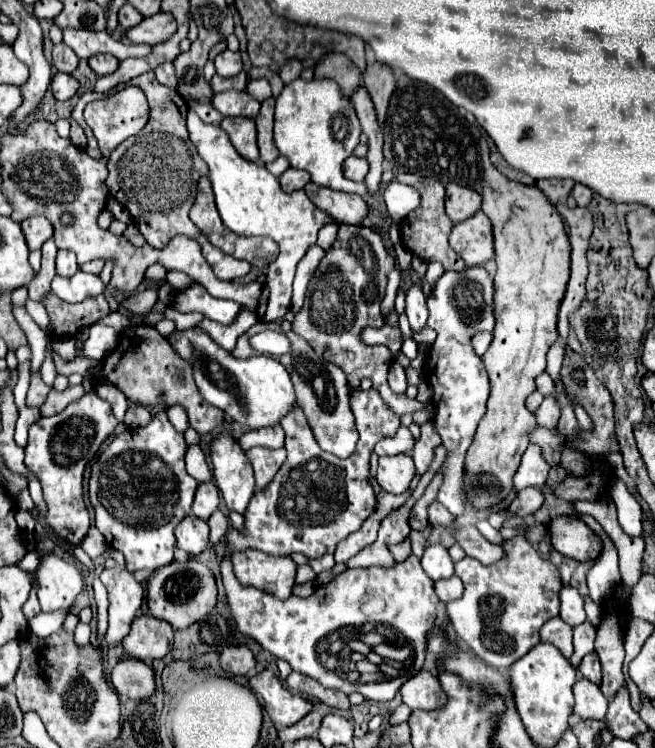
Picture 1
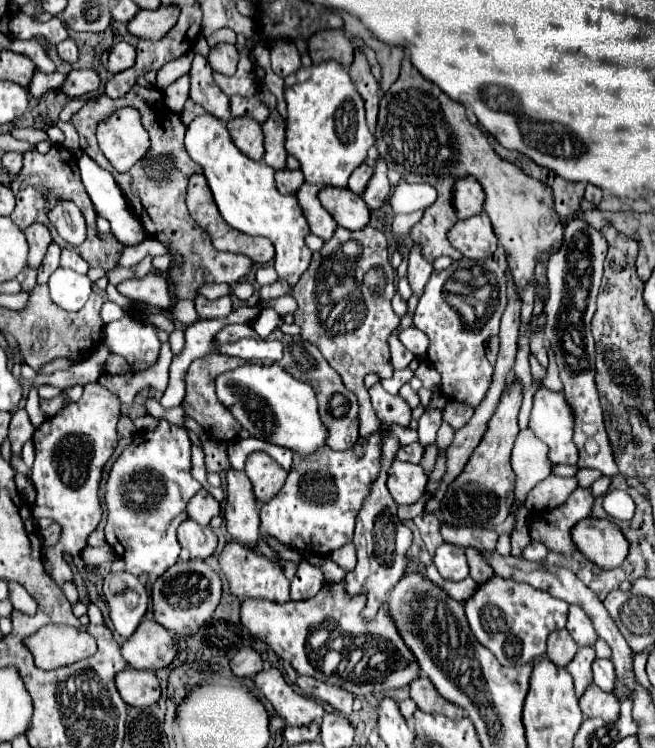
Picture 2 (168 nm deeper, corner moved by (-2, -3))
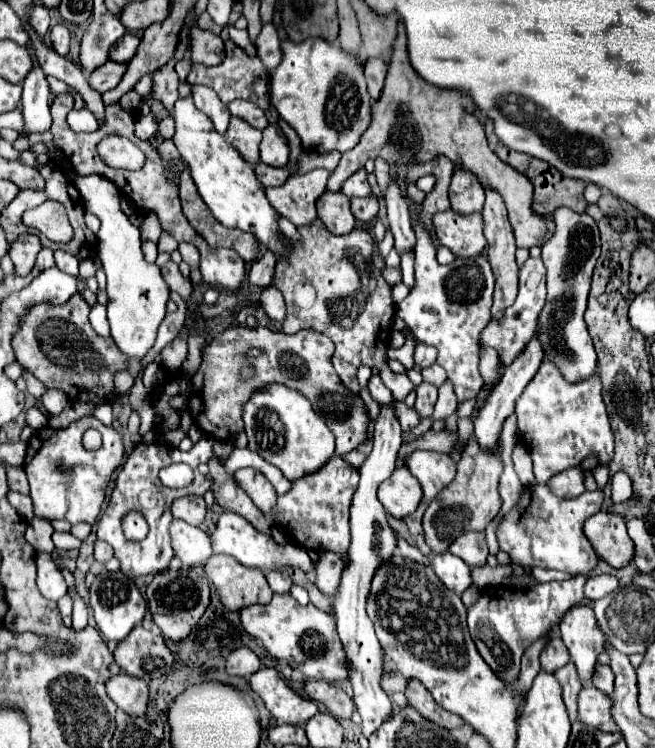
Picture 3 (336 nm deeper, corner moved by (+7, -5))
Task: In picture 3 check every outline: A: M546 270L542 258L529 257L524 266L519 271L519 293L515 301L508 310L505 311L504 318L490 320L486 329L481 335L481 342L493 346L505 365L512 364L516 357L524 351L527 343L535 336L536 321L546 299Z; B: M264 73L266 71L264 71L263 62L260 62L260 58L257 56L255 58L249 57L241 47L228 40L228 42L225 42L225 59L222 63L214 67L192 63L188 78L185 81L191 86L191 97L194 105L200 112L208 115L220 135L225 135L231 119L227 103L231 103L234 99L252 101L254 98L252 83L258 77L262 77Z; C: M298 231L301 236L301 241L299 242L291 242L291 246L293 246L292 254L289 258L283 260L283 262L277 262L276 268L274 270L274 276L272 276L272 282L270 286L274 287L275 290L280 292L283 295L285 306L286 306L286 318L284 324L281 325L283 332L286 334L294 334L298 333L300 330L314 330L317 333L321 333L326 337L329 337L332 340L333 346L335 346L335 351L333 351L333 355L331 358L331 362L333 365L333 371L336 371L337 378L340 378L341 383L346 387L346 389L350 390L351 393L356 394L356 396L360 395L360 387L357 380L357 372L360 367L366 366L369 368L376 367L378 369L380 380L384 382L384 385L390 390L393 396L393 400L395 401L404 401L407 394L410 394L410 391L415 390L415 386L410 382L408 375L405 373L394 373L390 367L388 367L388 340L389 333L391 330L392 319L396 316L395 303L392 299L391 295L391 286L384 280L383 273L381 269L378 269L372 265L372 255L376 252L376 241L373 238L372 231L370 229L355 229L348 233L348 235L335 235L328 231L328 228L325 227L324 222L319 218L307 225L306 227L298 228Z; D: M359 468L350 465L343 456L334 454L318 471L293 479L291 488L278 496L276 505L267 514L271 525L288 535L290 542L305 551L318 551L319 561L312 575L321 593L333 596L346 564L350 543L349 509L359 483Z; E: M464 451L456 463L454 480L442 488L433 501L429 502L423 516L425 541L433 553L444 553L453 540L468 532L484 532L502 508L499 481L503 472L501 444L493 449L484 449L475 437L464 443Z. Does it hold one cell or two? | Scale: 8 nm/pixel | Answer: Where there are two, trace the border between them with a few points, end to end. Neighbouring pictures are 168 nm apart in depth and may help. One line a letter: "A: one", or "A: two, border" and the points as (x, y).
A: one
B: two, border (190, 85), (204, 84), (208, 86), (226, 104)
C: one
D: two, border (319, 552), (324, 549), (334, 550), (345, 556)
E: one

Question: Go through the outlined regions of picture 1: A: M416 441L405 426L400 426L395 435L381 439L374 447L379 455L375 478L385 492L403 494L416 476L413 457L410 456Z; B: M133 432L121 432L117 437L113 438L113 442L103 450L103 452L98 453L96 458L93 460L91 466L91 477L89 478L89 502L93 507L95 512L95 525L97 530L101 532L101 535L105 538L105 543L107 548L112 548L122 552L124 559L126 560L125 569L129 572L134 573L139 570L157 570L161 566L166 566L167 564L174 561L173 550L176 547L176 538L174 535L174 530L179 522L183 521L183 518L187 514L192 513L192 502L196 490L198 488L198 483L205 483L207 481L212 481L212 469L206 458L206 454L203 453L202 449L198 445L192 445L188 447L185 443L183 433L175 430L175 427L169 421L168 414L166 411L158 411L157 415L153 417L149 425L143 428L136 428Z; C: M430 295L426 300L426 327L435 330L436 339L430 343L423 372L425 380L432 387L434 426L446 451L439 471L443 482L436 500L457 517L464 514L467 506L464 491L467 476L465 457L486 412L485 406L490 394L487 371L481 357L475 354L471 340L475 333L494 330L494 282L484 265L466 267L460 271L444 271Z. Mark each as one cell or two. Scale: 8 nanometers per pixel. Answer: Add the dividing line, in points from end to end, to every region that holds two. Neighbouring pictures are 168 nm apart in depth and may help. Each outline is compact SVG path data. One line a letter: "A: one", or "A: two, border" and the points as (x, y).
A: two, border (409, 453), (396, 453), (379, 457)
B: two, border (188, 447), (185, 452), (185, 469), (197, 483)
C: one

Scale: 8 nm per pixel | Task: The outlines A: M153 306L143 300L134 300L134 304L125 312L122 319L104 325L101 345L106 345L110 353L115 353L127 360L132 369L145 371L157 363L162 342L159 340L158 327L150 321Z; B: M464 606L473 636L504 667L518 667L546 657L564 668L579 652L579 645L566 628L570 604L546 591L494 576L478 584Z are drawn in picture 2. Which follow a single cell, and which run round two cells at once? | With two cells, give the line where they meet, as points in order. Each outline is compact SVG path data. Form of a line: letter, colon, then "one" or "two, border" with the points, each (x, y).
A: one
B: two, border (565, 628), (558, 628), (547, 637), (545, 656)

